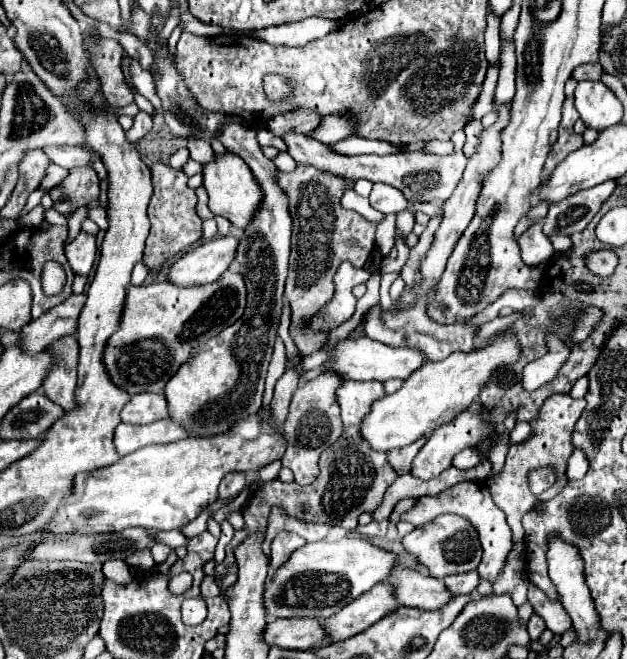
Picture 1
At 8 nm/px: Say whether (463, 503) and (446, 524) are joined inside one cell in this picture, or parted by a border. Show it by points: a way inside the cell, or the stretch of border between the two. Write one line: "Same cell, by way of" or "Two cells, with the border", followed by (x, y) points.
Two cells, with the border (416, 528), (425, 526), (441, 515), (460, 515), (468, 519), (468, 522), (471, 522), (472, 526), (475, 527), (476, 534), (479, 534), (480, 546)

